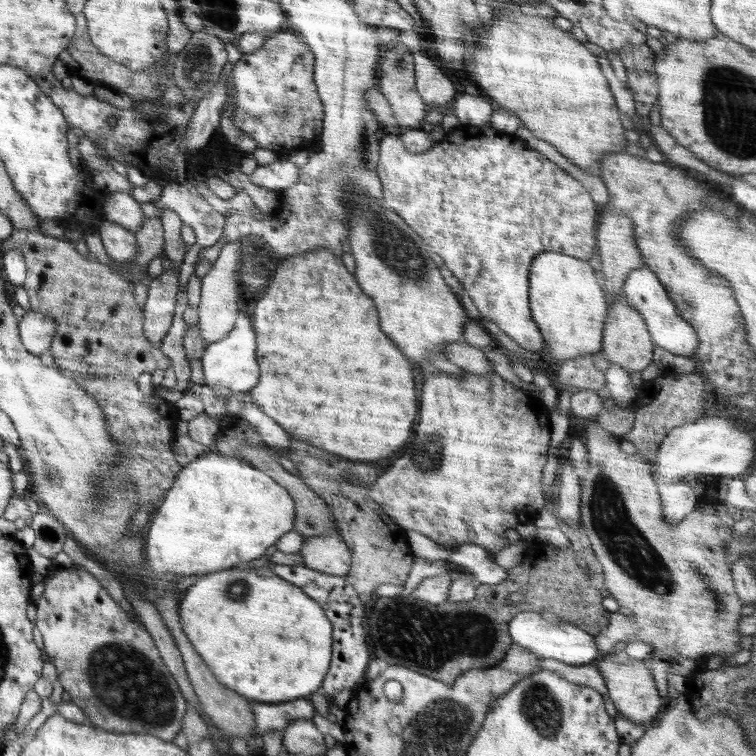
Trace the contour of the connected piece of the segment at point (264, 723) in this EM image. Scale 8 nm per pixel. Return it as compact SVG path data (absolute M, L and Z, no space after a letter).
M300 698L284 703L266 703L266 702L250 702L253 708L255 718L255 729L253 738L260 740L260 737L268 731L279 730L283 731L291 722L295 720L311 720L314 716L315 708L313 704L308 701L308 698Z

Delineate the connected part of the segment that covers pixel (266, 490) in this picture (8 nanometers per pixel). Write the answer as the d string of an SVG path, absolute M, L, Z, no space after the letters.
M210 452L181 468L173 485L167 490L164 501L162 501L162 506L151 515L150 522L145 528L145 557L147 566L149 566L149 574L151 574L151 576L157 576L157 578L161 578L161 576L165 576L165 574L179 576L179 578L192 574L201 577L211 572L220 572L224 570L224 568L228 569L248 565L251 560L264 556L265 550L270 548L272 544L276 544L283 534L293 530L295 512L296 507L294 507L294 501L292 501L292 496L288 493L288 490L281 484L278 484L273 478L270 478L265 472L258 470L254 465L244 459L240 460L232 456L222 456L220 453Z

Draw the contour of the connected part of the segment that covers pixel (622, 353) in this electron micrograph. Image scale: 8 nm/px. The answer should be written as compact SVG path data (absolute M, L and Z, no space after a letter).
M623 291L620 294L613 294L607 300L608 307L603 328L602 355L611 365L618 365L628 373L644 371L650 364L653 364L655 344L652 342L642 315L628 304Z

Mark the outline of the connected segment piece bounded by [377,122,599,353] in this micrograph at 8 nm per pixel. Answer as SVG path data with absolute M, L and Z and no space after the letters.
M490 122L489 124L475 126L460 124L450 133L447 133L444 139L436 142L432 148L417 155L406 150L405 144L400 137L400 132L390 131L389 134L380 141L377 173L383 188L384 204L398 214L398 216L442 258L448 270L453 272L454 276L458 278L460 284L462 284L463 288L468 292L468 296L472 298L474 306L476 306L480 313L480 318L484 320L488 318L488 320L495 322L498 328L500 328L506 336L510 336L518 346L526 350L531 350L532 352L546 353L546 343L542 338L538 325L532 318L529 305L529 268L534 257L546 251L561 252L562 254L585 261L590 260L593 256L597 242L595 238L597 230L596 213L599 209L598 204L592 200L590 193L582 187L581 183L571 175L568 175L564 169L558 167L554 162L550 162L548 158L538 153L536 149L528 146L523 141L520 142L514 134L499 131L497 128L494 128Z

